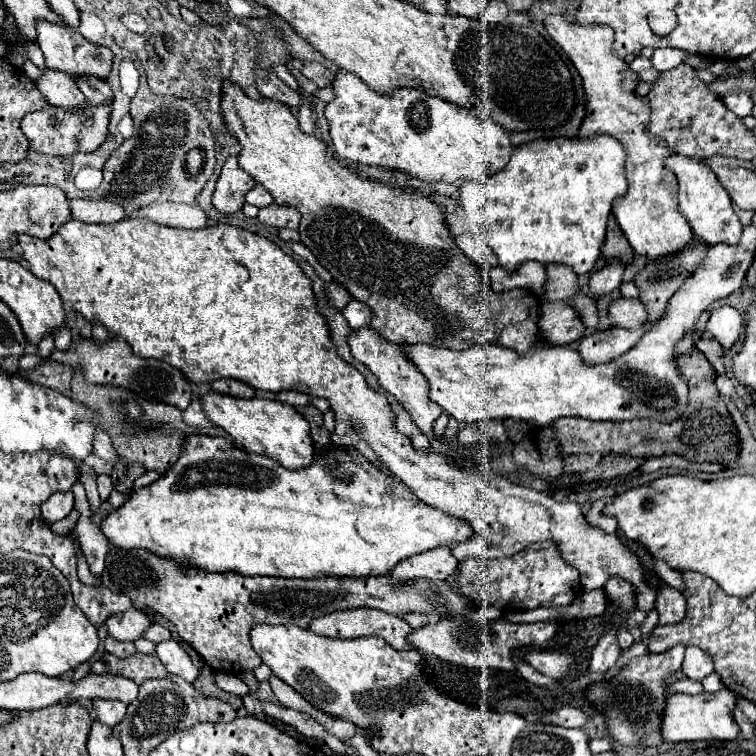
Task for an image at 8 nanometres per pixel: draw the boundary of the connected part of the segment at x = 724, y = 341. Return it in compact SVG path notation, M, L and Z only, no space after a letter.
M718 306L712 310L712 316L710 316L706 328L712 334L712 338L716 338L722 344L722 348L730 350L742 338L744 320L736 308Z

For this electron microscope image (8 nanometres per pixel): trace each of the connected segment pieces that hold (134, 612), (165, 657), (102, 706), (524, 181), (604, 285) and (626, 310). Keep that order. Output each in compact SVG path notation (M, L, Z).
M128 608L124 612L112 614L106 620L108 634L116 640L138 640L148 626L150 626L148 614L138 608Z
M174 638L160 642L156 646L156 654L170 674L182 676L186 682L194 682L198 678L198 674L200 674L198 668L192 664L190 656L184 652L184 648Z
M94 698L92 700L92 708L96 712L96 718L102 724L108 724L110 728L114 724L118 724L124 714L126 714L126 704L120 700L108 700L108 698Z
M600 136L600 140L536 140L536 142L528 142L524 146L516 146L510 158L510 164L500 170L496 176L480 180L476 184L462 184L460 186L460 202L464 212L480 212L480 220L482 220L482 230L486 234L486 242L490 244L490 248L496 252L500 266L506 272L516 272L524 262L528 260L536 260L540 264L564 264L570 266L576 274L590 274L596 266L596 260L600 258L600 248L604 244L606 238L606 222L608 216L612 212L612 202L616 198L622 198L626 192L626 180L624 180L624 148L618 140L612 140L612 136Z
M614 260L606 268L590 274L590 290L598 296L610 294L614 288L618 288L622 284L622 274L624 274L622 264L618 260Z
M620 298L610 304L610 318L618 328L640 328L648 322L648 310L640 300Z

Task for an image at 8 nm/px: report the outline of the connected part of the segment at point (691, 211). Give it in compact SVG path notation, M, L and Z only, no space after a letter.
M670 156L666 160L666 166L676 174L678 182L680 182L680 196L678 196L680 212L692 224L696 236L710 246L718 244L718 242L738 244L738 240L742 236L742 224L732 208L732 200L730 200L728 192L718 182L716 174L704 162L698 162L698 160L686 158L686 156Z

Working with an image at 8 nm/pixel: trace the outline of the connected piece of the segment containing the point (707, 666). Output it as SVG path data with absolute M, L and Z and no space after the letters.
M688 646L686 656L684 656L684 664L682 664L682 672L688 678L704 678L704 676L708 676L710 672L714 672L712 656L706 650L700 650L696 646Z

